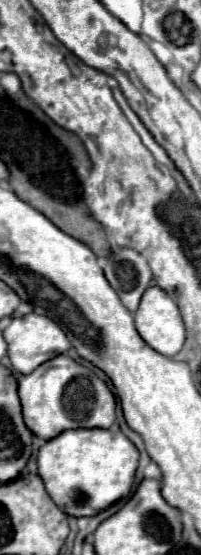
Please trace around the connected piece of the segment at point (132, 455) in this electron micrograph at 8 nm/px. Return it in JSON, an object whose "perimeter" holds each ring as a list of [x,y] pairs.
{"perimeter":[[[70,429],[38,451],[38,475],[52,501],[72,517],[94,517],[130,495],[140,453],[118,429]]]}

